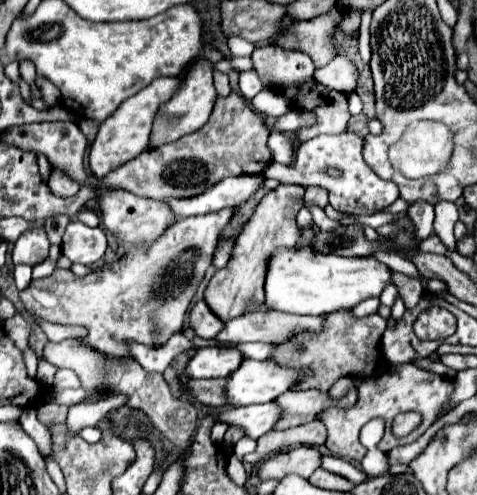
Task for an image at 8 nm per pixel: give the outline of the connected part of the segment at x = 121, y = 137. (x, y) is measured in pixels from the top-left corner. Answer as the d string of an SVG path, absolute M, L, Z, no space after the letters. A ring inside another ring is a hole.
M156 78L144 90L124 100L122 106L104 124L100 124L96 140L90 146L90 170L94 176L104 178L112 170L116 170L116 166L124 166L124 162L130 162L132 158L140 156L144 150L150 148L150 132L154 126L158 106L162 106L168 98L172 98L172 94L180 86L182 78Z

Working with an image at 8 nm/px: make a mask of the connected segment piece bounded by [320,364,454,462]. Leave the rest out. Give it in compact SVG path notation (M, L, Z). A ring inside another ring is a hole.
M404 364L404 366L392 366L388 368L388 372L380 374L378 378L366 378L362 380L362 384L358 386L358 402L348 408L348 410L340 410L340 408L330 408L326 410L324 414L320 414L320 420L326 424L328 428L328 438L326 438L326 448L334 454L334 456L344 456L348 460L356 460L360 462L366 454L366 448L358 442L358 432L360 428L380 416L386 420L386 434L384 438L380 440L378 448L382 452L388 452L392 450L394 446L402 446L402 444L408 444L408 442L414 442L416 438L422 436L424 430L428 430L428 426L434 422L434 418L438 416L442 404L448 400L448 396L452 394L454 386L450 380L438 376L438 374L432 374L432 372L424 372L424 370L418 370L414 364ZM408 410L414 410L422 416L422 422L420 426L406 438L396 438L392 434L392 420L402 414L402 412L408 412Z

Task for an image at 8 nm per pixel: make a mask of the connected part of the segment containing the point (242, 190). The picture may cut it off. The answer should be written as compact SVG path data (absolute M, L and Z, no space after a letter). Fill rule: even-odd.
M264 176L226 178L200 196L182 198L182 200L168 198L168 204L174 210L174 214L178 214L180 218L194 216L194 214L210 214L250 200L262 188L262 184L264 184Z

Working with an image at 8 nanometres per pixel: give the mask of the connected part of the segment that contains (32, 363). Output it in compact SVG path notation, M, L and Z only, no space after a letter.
M26 346L26 350L24 350L24 362L26 362L28 374L30 374L30 376L36 376L36 366L38 366L38 356L36 356L36 352L32 350L32 346Z

